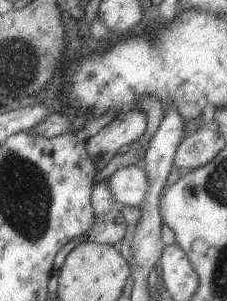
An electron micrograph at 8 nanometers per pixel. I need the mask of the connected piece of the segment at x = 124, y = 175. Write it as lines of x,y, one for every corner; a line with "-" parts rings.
141,164
119,167
105,180
112,197
123,206
140,206
144,201
148,182

